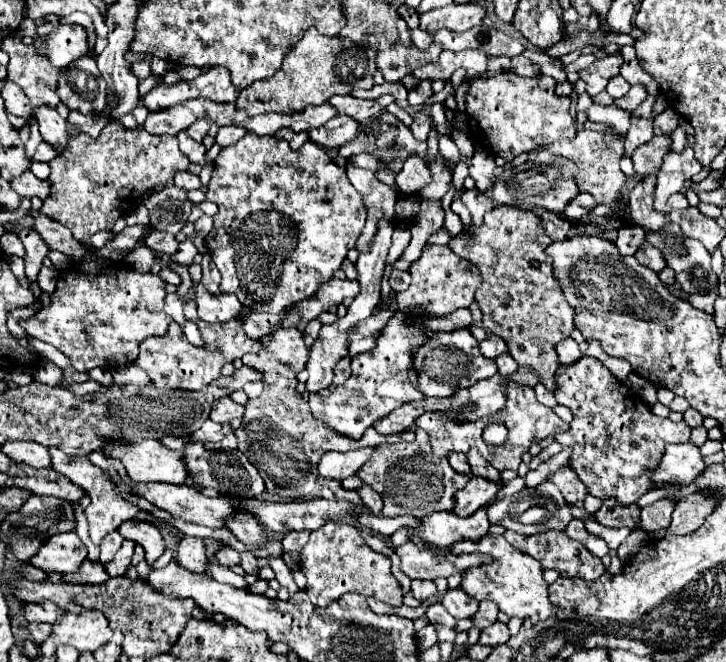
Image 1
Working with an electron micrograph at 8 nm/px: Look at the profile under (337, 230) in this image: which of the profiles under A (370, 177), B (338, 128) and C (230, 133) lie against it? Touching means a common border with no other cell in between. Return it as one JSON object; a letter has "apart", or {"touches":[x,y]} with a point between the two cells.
{"A":{"touches":[364,204]},"B":{"touches":[317,144]},"C":{"touches":[236,142]}}

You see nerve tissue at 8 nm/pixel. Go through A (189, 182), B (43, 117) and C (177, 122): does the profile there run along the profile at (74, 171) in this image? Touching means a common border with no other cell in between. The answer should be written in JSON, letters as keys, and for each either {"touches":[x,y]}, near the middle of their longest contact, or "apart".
{"A":{"touches":[177,171]},"B":{"touches":[66,146]},"C":{"touches":[157,134]}}

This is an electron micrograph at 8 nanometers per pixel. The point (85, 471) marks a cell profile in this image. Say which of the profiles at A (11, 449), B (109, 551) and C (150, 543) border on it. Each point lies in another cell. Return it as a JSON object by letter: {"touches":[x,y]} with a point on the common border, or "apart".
{"A":{"touches":[50,457]},"B":{"touches":[105,535]},"C":{"touches":[124,522]}}

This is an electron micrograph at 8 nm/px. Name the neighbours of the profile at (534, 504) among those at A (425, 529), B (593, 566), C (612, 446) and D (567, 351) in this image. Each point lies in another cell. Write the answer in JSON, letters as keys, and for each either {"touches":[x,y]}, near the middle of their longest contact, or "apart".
{"A":{"touches":[487,516]},"B":{"touches":[534,533]},"C":"apart","D":"apart"}

